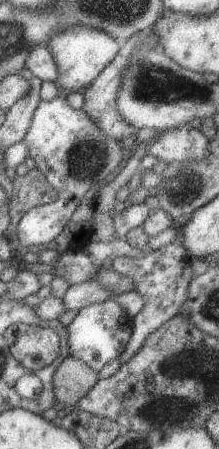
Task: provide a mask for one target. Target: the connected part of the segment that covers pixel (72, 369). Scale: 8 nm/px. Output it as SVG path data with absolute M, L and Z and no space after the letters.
M65 356L53 372L51 380L57 406L66 410L76 408L79 398L83 397L97 380L97 374L83 361Z

